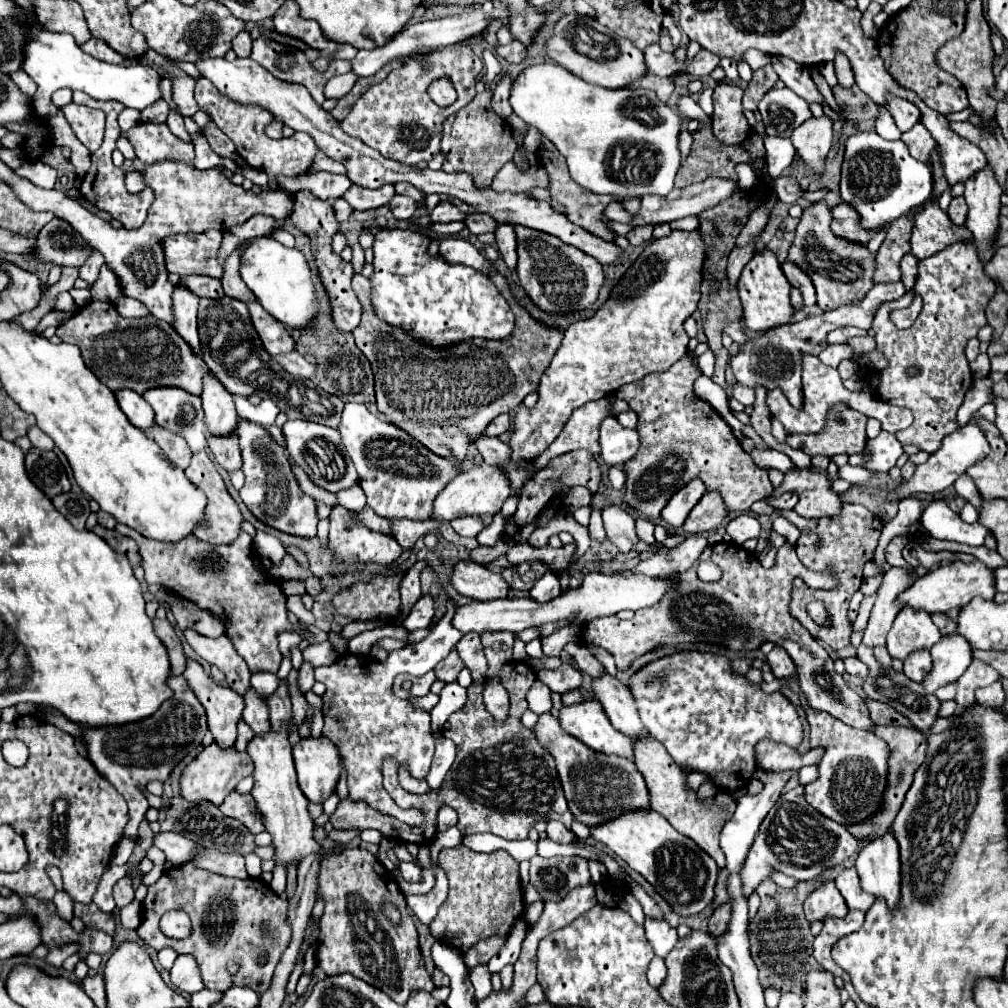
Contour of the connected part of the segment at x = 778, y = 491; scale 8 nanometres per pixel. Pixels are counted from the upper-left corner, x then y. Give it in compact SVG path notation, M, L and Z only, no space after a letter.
M809 469L799 471L787 471L785 479L779 487L775 487L773 495L767 499L767 513L771 511L769 501L781 497L785 491L795 491L799 495L799 502L794 510L802 517L833 517L841 515L843 503L839 501L839 495L831 491L827 475L813 473Z

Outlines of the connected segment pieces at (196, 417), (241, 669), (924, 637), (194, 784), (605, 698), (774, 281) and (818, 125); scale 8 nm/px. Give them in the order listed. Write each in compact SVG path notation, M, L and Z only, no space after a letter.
M157 387L145 391L143 399L153 407L155 423L163 429L179 433L193 453L199 453L207 447L199 397L179 391L177 387Z
M193 629L183 631L183 635L201 659L205 659L209 665L217 665L225 673L227 685L233 691L237 691L241 695L247 689L251 671L249 671L247 663L243 661L243 657L235 651L235 647L231 645L231 641L225 635L211 639L211 637L199 635Z
M901 609L887 635L887 649L893 659L905 661L911 651L931 649L941 639L939 629L925 611Z
M219 743L207 745L185 769L181 775L181 793L187 801L211 801L215 805L221 805L223 799L235 789L235 785L253 773L251 757L243 751L239 753L235 747L221 747Z
M607 671L601 677L595 677L591 683L593 697L601 703L613 727L617 727L627 737L635 739L639 735L649 735L635 711L633 699L627 687Z
M765 249L759 251L751 257L751 261L745 265L739 283L737 283L737 291L739 291L739 299L743 305L743 321L751 331L767 331L773 329L777 325L785 325L791 321L793 315L793 307L789 301L789 281L781 271L781 263L777 261L777 257Z
M827 115L819 119L811 117L791 133L791 143L797 155L811 167L813 173L823 171L823 163L831 149L831 141L833 141L833 121Z

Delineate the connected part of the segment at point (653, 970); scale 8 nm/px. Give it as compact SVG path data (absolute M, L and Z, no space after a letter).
M653 957L653 961L649 963L649 971L647 971L647 979L649 979L649 985L651 987L659 987L659 983L663 983L667 975L667 969L665 969L665 963L661 957Z

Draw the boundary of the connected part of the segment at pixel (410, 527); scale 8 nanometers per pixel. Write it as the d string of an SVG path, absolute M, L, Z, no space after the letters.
M387 519L391 523L393 535L399 541L399 545L403 547L403 552L413 548L415 542L420 536L434 532L440 526L437 520L428 519L426 521L412 521L403 519Z

